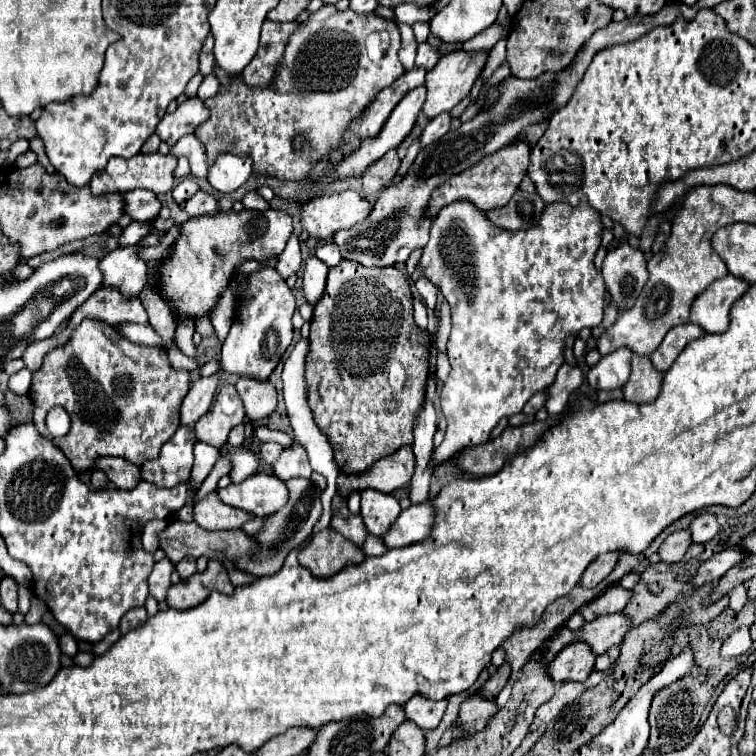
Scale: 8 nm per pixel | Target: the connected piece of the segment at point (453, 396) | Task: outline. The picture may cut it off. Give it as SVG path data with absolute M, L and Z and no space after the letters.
M455 201L455 203L451 203L451 205L447 205L447 207L443 207L439 211L439 215L431 223L431 233L429 235L431 237L429 237L429 243L425 245L425 249L423 249L421 263L413 271L411 279L413 281L417 281L419 277L429 279L443 293L445 301L449 303L449 307L451 307L451 321L453 321L453 329L451 329L449 343L447 343L447 357L449 357L449 363L451 363L451 373L449 373L449 377L447 377L447 381L443 383L443 389L441 389L441 409L443 409L443 415L447 419L447 431L445 431L443 443L437 449L433 449L433 453L431 453L431 463L429 465L435 471L437 467L441 467L443 463L453 459L453 455L457 455L459 449L487 443L491 429L503 417L511 417L515 413L521 413L523 405L529 401L529 397L533 393L547 389L555 381L557 369L563 365L563 343L565 343L565 339L571 337L571 335L577 337L577 333L581 329L585 329L585 327L593 329L593 327L597 327L601 323L603 309L605 309L605 285L603 285L601 271L593 263L595 253L597 253L597 249L601 245L603 223L601 223L599 211L595 211L587 201L581 201L575 207L571 207L567 203L545 205L539 221L533 227L521 229L521 231L507 231L507 229L493 227L491 221L487 221L487 215L481 209L477 209L471 201Z

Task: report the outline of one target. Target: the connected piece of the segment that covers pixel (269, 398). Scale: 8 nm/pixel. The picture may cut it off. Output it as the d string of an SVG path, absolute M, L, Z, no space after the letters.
M239 377L235 387L243 399L245 413L251 421L261 421L275 411L277 391L269 381L255 381L249 377Z

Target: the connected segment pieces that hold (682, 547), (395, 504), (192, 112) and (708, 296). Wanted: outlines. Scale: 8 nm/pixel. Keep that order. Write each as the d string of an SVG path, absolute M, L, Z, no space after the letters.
M685 529L685 531L675 531L675 533L671 533L671 535L663 541L663 545L659 547L659 557L661 557L661 561L665 561L665 563L677 563L677 561L681 561L691 543L693 543L693 541L691 541L691 533L689 533L687 529Z
M363 489L359 491L359 495L361 495L361 517L369 533L383 537L401 513L399 501L393 495L375 489Z
M199 97L187 99L177 107L175 113L167 113L163 117L163 121L157 127L157 135L169 145L175 145L183 135L195 133L197 127L207 119L209 119L207 105Z
M735 275L715 281L703 295L695 299L695 305L691 307L691 321L701 325L707 333L723 333L731 321L731 307L747 293L749 287L749 281L743 281Z

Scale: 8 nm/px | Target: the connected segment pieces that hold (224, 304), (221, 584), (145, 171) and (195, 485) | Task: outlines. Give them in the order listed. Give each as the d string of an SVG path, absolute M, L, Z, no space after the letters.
M227 287L227 291L223 293L223 297L219 299L217 307L213 309L213 313L209 315L209 319L215 329L215 335L221 341L226 339L231 325L233 324L233 297L231 297L231 287Z
M209 559L209 565L203 573L195 573L177 585L171 585L167 603L169 607L175 607L179 611L191 609L201 605L211 591L219 591L225 595L231 595L235 591L235 585L229 581L227 569L219 559Z
M137 153L135 157L131 159L123 159L123 157L113 157L107 167L99 173L93 175L89 187L95 195L107 195L107 193L127 193L131 189L149 189L157 195L161 193L167 193L173 189L173 169L177 165L177 159L175 157L169 157L169 155L161 155L161 153L151 153L151 155L145 155L145 153Z
M195 443L195 463L193 463L193 471L191 471L188 480L191 496L195 496L199 490L199 485L211 473L211 469L217 463L219 457L221 457L221 453L219 453L217 447L211 447L211 445L205 445L205 443Z

